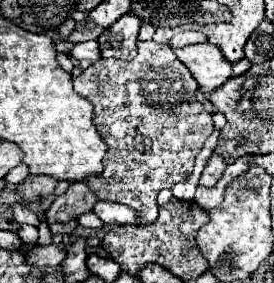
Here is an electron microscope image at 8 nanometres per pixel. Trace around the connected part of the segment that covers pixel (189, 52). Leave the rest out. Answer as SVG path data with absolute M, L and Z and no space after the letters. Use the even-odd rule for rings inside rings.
M212 43L188 45L182 49L174 49L174 53L190 69L190 73L206 95L210 95L214 89L218 89L232 77L232 65Z

